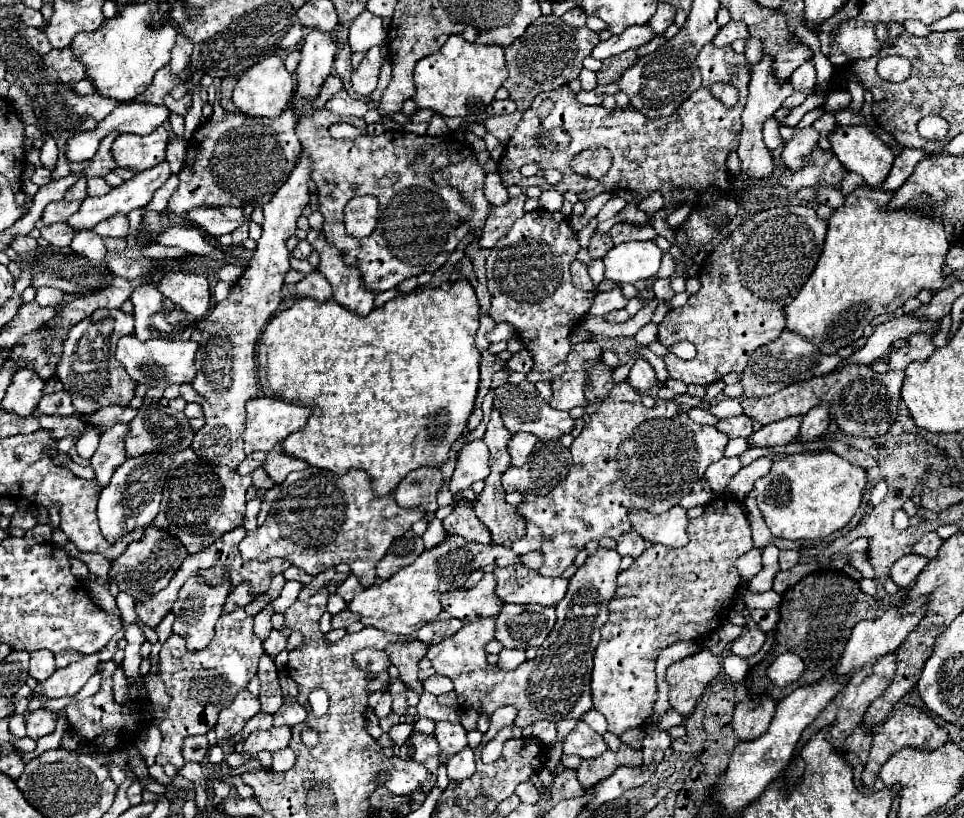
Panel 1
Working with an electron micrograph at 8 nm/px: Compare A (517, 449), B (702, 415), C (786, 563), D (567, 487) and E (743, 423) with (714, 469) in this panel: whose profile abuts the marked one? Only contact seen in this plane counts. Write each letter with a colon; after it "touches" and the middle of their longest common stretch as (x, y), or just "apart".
A: apart
B: apart
C: apart
D: touches (709, 465)
E: apart

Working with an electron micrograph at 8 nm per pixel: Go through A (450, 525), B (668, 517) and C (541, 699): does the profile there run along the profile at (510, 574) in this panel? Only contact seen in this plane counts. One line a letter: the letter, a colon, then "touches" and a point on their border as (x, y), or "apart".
A: apart
B: apart
C: touches (565, 592)

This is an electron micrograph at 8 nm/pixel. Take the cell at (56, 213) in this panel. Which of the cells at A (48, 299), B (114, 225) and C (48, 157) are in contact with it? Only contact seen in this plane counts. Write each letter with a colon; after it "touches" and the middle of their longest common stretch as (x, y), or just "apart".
A: apart
B: apart
C: apart

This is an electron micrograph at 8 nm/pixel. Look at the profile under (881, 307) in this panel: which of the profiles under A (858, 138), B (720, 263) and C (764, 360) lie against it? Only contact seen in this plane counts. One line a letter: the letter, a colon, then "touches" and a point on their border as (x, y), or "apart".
A: touches (871, 186)
B: touches (807, 278)
C: touches (810, 342)

